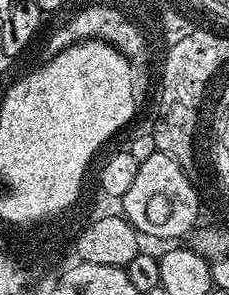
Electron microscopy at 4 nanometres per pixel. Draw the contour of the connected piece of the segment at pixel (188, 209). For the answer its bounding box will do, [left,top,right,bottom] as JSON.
[122,150,202,241]

